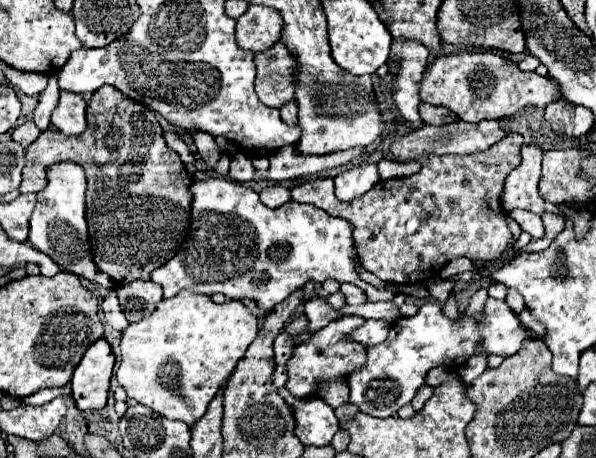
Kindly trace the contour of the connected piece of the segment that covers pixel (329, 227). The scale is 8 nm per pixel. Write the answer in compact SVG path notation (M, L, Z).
M207 177L207 179L193 179L191 183L191 195L193 195L193 201L191 201L191 227L189 227L189 233L185 237L185 241L191 241L187 245L187 249L179 251L171 261L167 261L163 267L159 267L155 273L151 273L151 279L155 283L159 283L163 287L163 293L165 297L173 297L177 295L181 289L189 289L189 291L197 291L197 293L203 293L203 295L213 295L213 293L223 293L227 299L253 299L263 311L271 311L277 303L281 303L283 299L287 299L295 289L303 287L309 279L317 281L317 283L323 283L325 279L335 279L339 283L353 283L357 285L359 289L365 291L368 302L378 301L390 301L397 294L394 284L385 283L383 287L375 287L367 281L361 279L361 275L357 273L355 265L357 265L357 245L353 241L353 225L349 221L345 221L343 217L333 217L329 213L325 213L323 209L315 207L315 205L307 205L307 203L297 203L297 201L287 201L285 205L277 207L277 209L269 209L265 207L261 201L259 201L259 193L255 193L251 187L245 187L237 181L231 181L231 179L223 179L223 177Z

